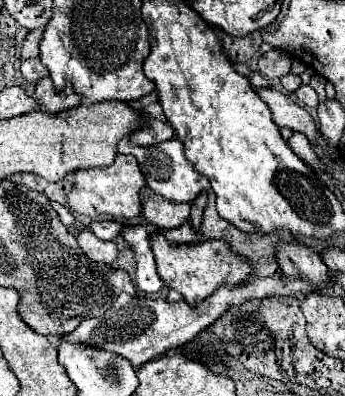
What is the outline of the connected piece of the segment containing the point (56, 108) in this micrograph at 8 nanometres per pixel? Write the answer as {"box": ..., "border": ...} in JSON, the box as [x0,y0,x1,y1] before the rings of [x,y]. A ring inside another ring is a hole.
{"box":[34,78,80,114],"border":[[[42,78],[36,84],[34,90],[34,100],[40,104],[40,108],[48,114],[62,114],[66,110],[72,110],[76,106],[80,106],[80,98],[70,90],[70,86],[66,86],[66,90],[62,94],[58,94],[54,90],[54,84],[50,82],[50,78]]]}

